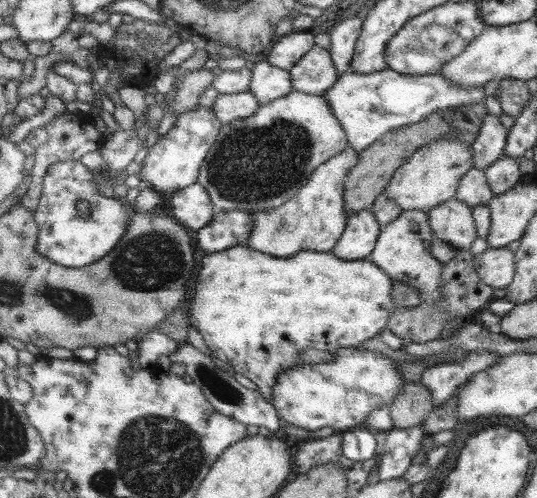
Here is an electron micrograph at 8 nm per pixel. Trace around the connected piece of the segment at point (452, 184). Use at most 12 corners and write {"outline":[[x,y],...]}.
{"outline":[[437,138],[397,168],[383,194],[428,212],[456,197],[470,144]]}

